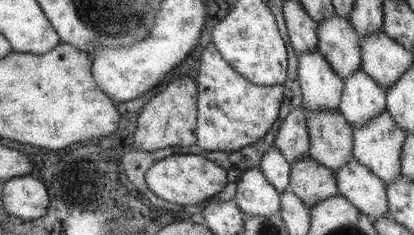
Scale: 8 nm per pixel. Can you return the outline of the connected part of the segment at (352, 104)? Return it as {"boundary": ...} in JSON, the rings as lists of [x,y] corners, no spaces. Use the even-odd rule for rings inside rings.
{"boundary":[[[359,67],[344,80],[343,94],[339,110],[349,121],[351,128],[367,123],[371,117],[387,109],[387,92]]]}

